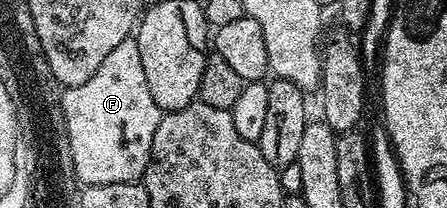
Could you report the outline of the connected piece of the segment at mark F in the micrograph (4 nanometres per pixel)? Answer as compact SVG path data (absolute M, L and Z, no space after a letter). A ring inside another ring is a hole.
M138 40L122 41L113 51L109 51L109 55L105 55L105 63L101 63L101 67L97 67L95 74L85 79L85 83L64 88L61 94L76 178L80 182L83 180L84 186L139 181L151 158L153 131L157 131L157 123L162 119L164 110L159 109L157 103L153 103L153 95L149 95Z

